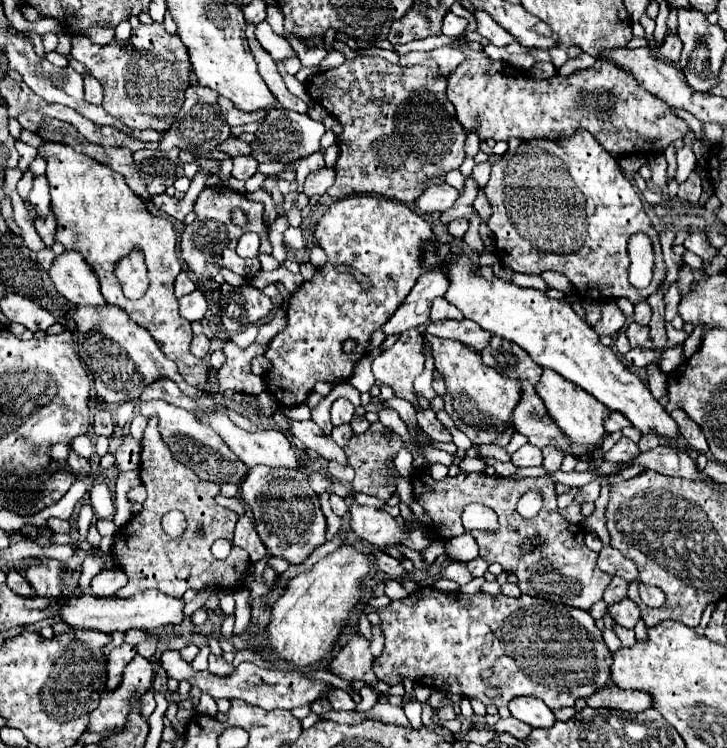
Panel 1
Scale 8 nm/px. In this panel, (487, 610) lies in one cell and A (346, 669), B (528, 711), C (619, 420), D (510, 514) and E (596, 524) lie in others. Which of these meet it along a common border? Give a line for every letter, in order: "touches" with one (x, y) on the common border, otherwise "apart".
A: touches (374, 672)
B: touches (533, 697)
C: apart
D: touches (556, 601)
E: apart

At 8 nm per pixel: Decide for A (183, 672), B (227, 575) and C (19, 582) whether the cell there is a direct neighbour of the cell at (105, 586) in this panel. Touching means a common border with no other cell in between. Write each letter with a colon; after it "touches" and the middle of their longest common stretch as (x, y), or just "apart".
A: apart
B: touches (126, 581)
C: apart

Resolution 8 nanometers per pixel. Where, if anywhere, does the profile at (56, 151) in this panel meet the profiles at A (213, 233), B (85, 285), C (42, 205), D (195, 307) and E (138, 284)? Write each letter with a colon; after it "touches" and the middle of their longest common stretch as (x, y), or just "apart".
A: touches (178, 250)
B: touches (92, 270)
C: touches (49, 193)
D: touches (180, 313)
E: touches (147, 274)

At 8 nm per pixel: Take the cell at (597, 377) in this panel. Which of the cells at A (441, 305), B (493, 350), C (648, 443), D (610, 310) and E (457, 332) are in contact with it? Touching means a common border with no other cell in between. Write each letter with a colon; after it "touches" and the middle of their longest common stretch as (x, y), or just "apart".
A: touches (455, 306)
B: touches (521, 347)
C: touches (655, 431)
D: touches (595, 332)
E: touches (479, 326)

